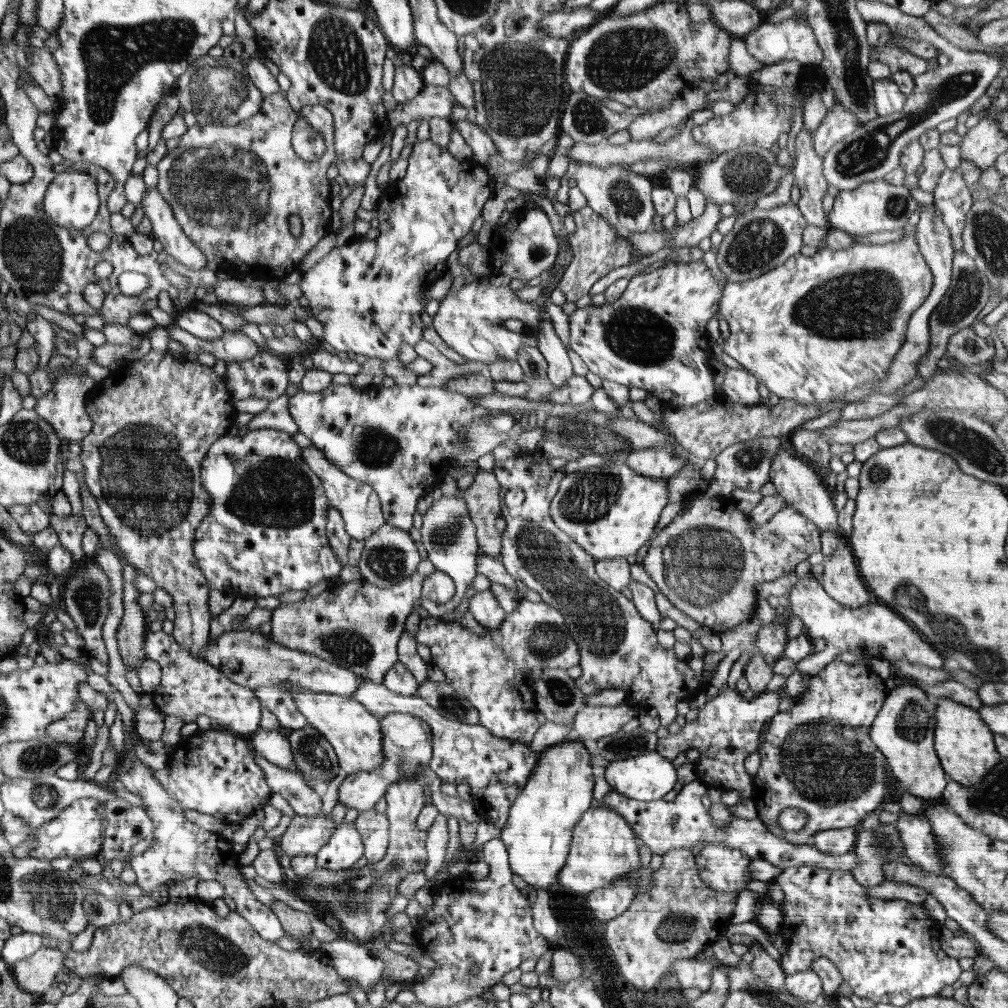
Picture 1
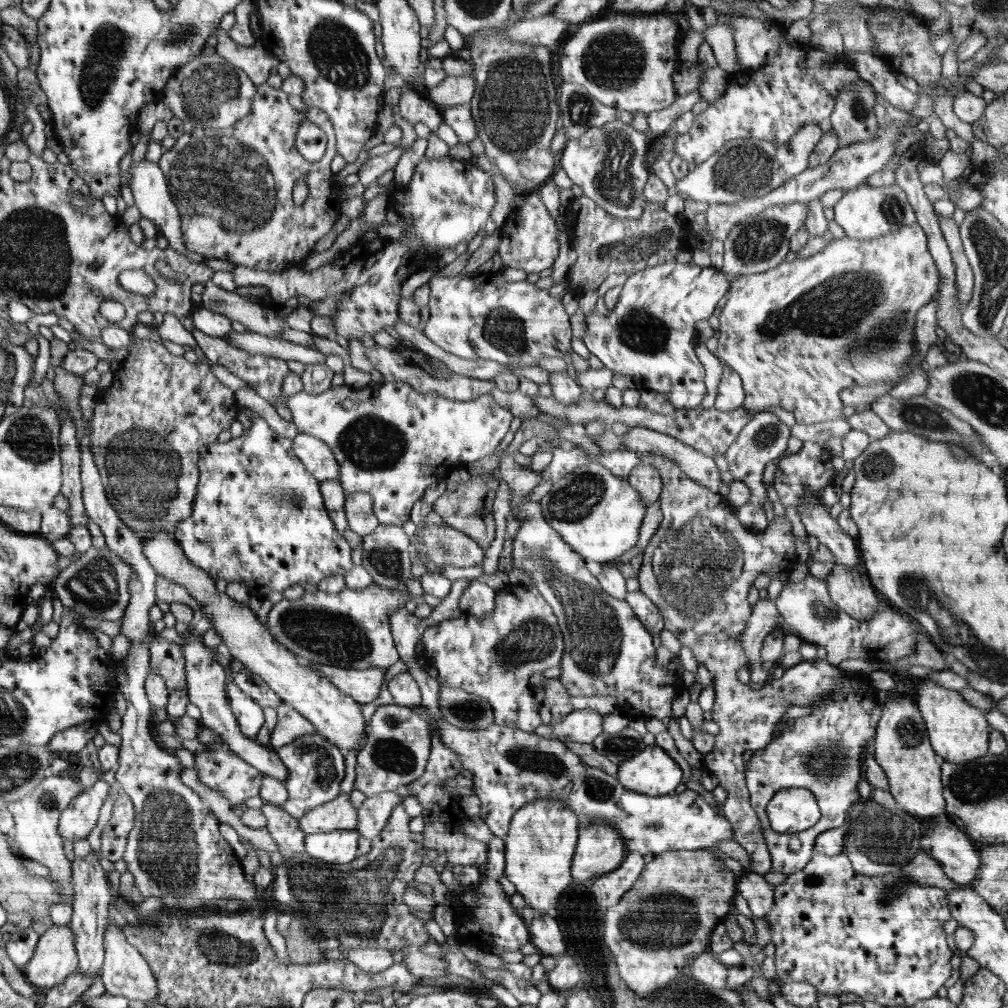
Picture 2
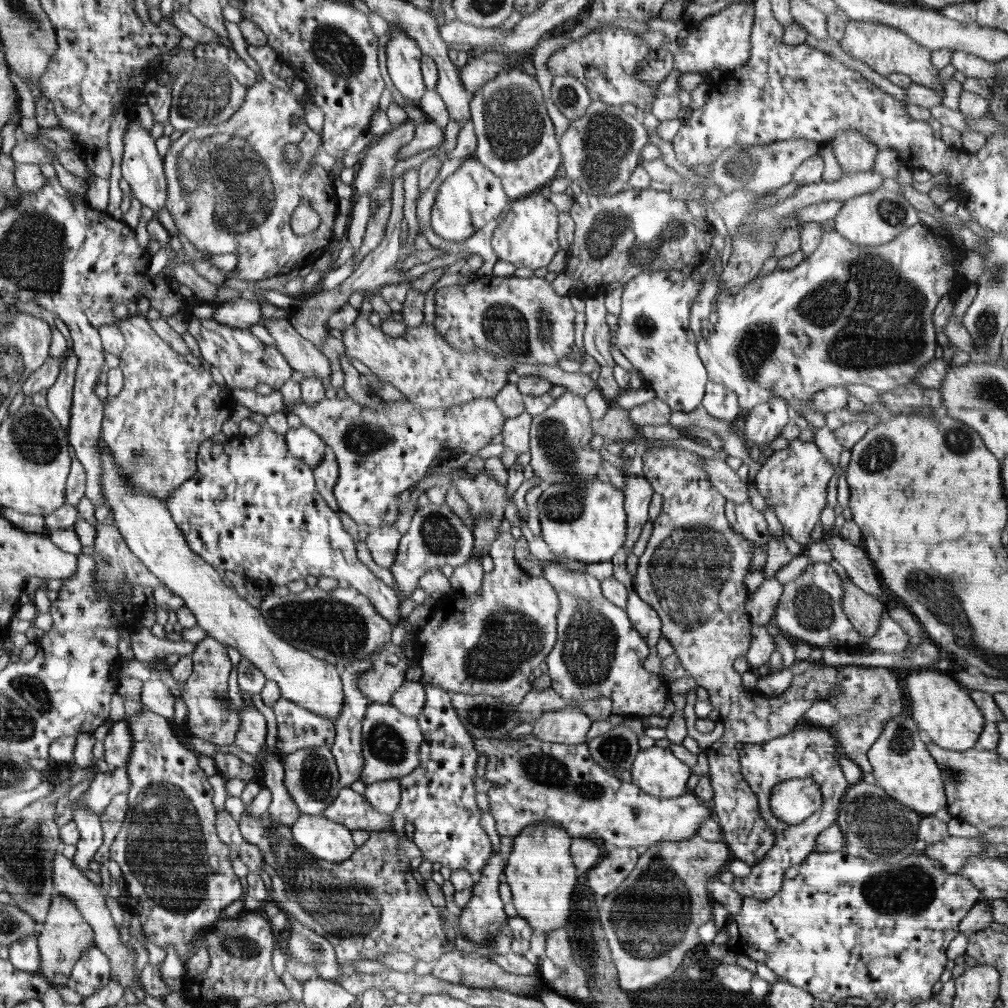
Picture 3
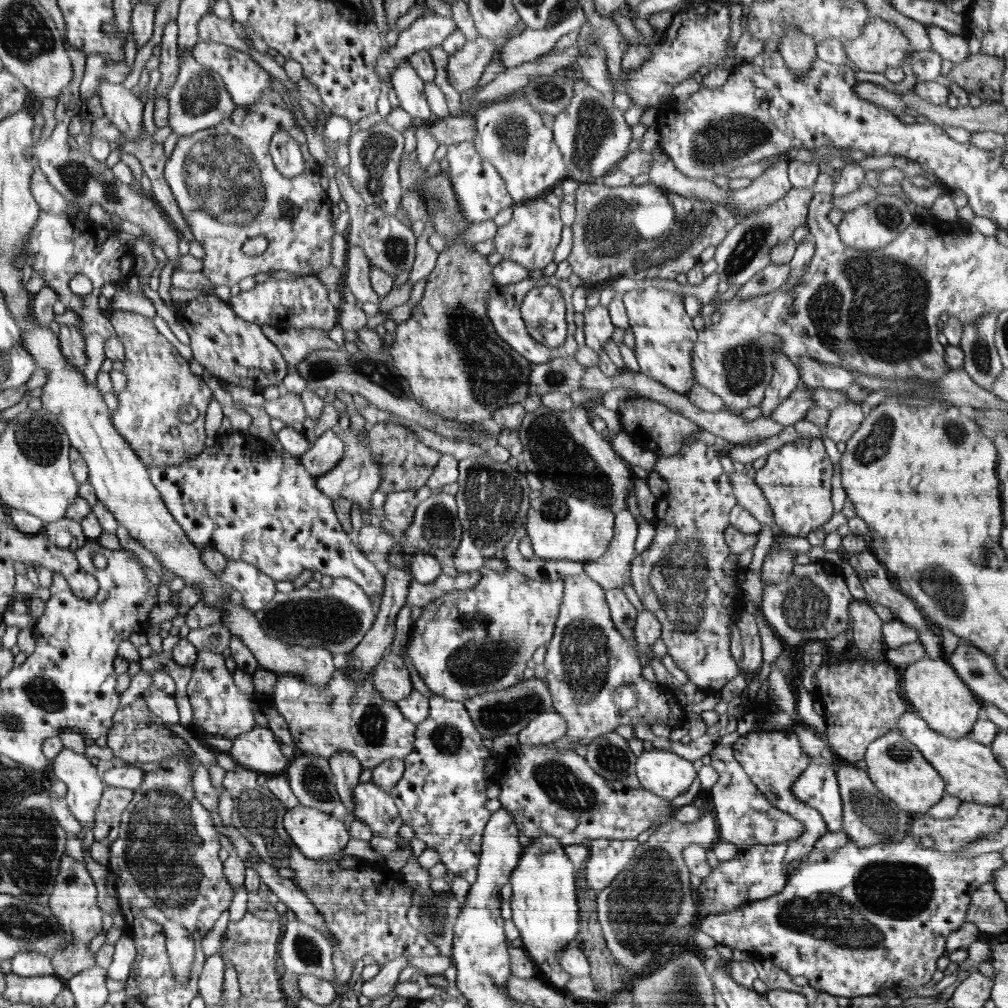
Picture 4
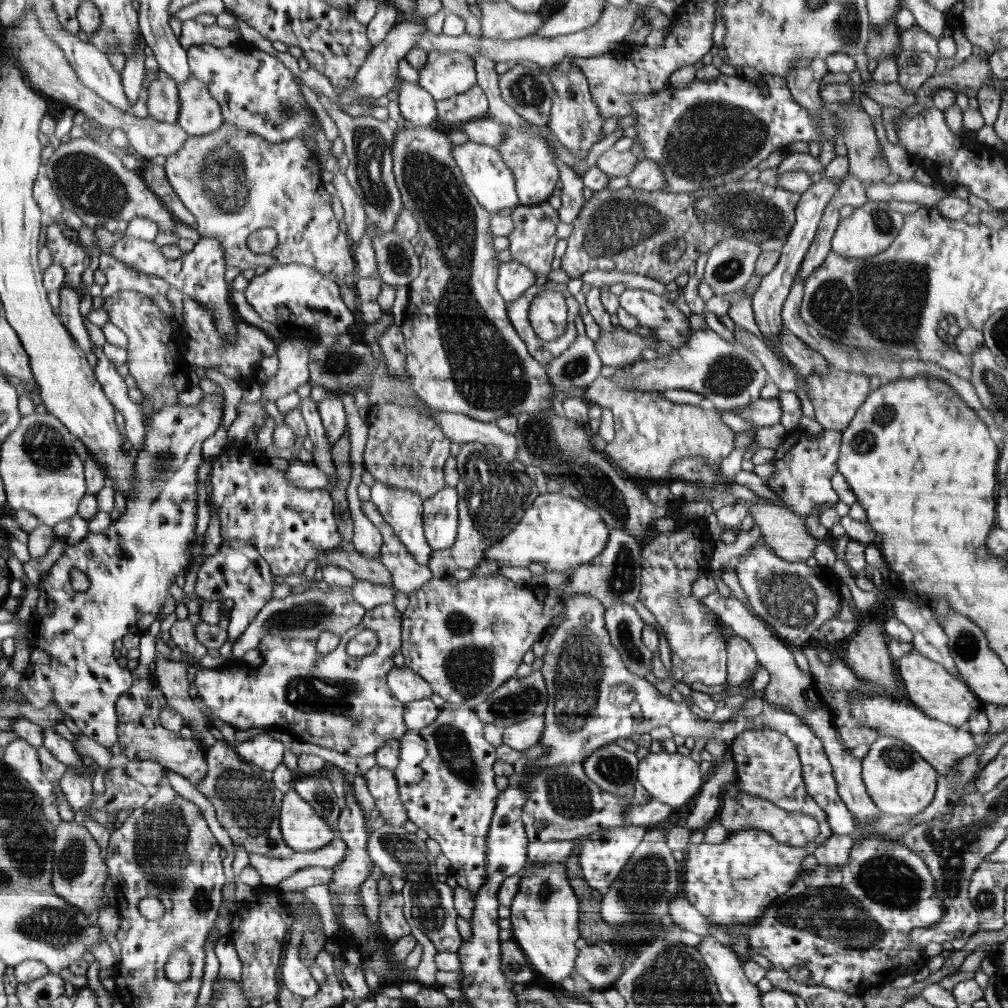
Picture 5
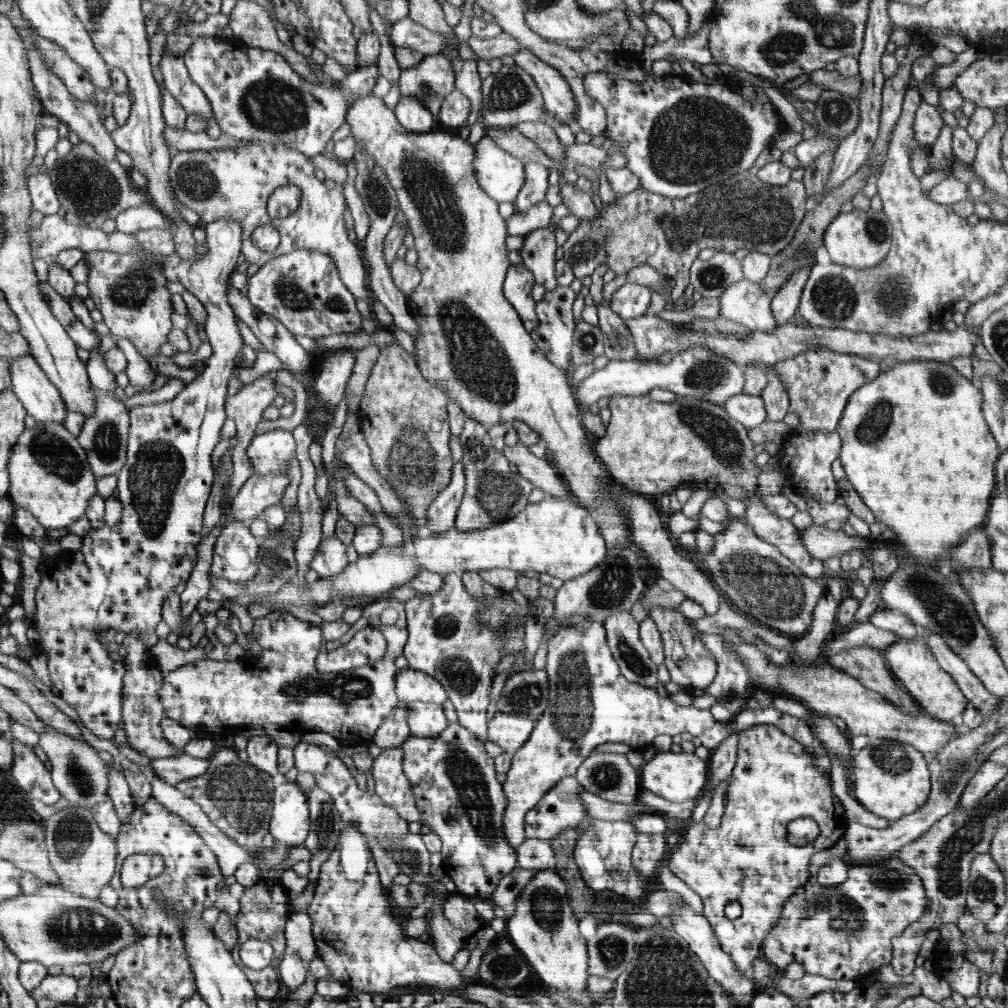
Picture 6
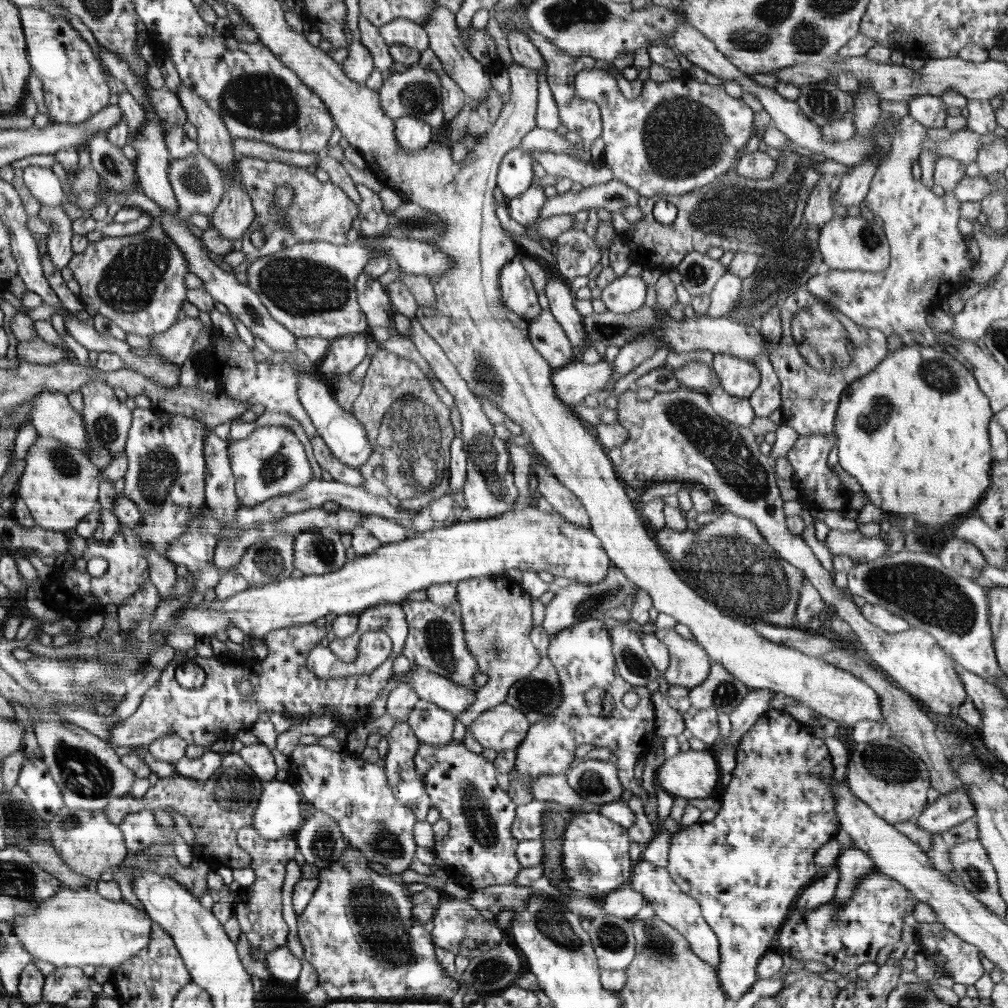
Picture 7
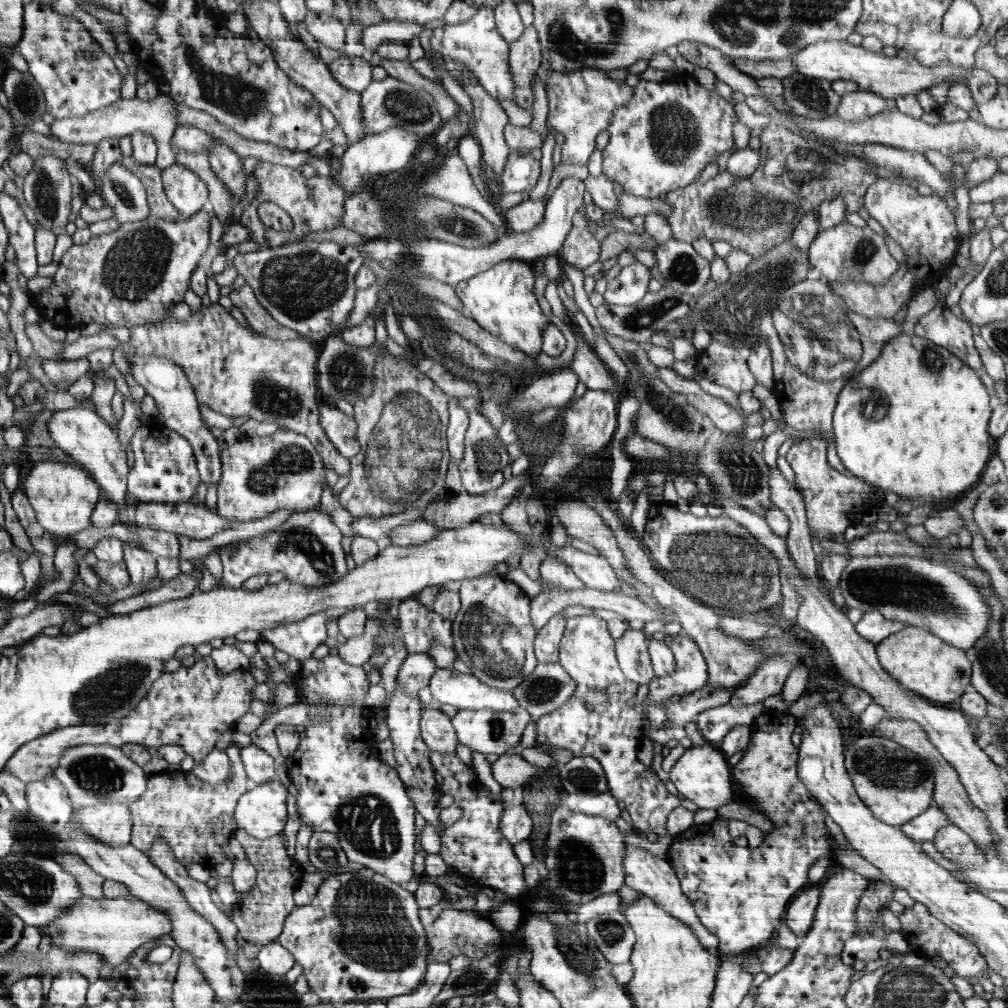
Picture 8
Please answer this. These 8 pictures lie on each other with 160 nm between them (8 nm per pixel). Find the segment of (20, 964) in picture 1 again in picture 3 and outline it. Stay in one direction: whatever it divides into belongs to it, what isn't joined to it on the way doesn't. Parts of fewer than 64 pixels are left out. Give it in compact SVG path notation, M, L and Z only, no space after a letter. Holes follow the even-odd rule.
M53 896L45 920L44 924L40 925L40 937L37 939L42 961L41 969L37 974L54 986L65 986L71 977L74 965L83 957L80 952L85 952L93 944L96 945L95 932L90 922L83 917L82 910L70 898ZM58 954L60 954L60 964L58 964Z

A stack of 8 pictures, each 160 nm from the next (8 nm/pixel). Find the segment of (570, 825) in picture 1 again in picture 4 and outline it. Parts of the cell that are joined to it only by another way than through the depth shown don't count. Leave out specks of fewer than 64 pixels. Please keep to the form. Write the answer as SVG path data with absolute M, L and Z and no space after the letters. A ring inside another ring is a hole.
M540 833L524 847L521 860L508 884L512 888L511 919L523 940L523 948L539 967L541 974L555 964L559 954L580 930L576 897L575 868L554 836Z

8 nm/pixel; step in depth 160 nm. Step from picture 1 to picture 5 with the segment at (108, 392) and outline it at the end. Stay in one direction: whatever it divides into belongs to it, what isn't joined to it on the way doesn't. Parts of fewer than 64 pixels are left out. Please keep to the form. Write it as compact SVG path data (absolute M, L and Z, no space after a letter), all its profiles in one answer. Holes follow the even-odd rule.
M131 290L118 291L108 296L101 308L107 312L109 322L126 333L128 339L126 363L129 374L135 378L137 388L144 392L147 399L140 405L143 425L147 431L150 416L160 412L162 408L176 406L177 394L188 390L188 376L180 376L180 374L188 374L188 369L191 368L182 368L184 356L180 354L178 344L174 340L174 330L168 318L162 314L162 310L148 295Z

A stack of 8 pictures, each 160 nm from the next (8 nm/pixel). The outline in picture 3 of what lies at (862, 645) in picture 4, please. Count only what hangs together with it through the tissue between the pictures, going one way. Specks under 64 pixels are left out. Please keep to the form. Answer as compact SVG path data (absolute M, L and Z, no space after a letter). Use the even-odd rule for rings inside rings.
M850 579L843 581L845 595L842 600L843 612L853 625L853 628L862 637L870 639L878 631L882 613L886 610L881 599L866 594Z

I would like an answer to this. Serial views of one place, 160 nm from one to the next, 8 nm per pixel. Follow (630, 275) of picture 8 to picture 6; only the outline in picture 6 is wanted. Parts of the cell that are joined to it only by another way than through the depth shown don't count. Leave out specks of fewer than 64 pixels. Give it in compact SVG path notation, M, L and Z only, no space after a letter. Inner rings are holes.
M626 282L616 289L609 306L624 320L641 317L646 315L651 296L652 292L648 287Z

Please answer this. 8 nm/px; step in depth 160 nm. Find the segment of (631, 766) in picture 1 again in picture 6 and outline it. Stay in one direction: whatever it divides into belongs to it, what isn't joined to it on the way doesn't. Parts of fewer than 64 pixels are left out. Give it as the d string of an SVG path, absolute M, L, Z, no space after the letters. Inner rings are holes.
M658 752L650 762L640 768L639 772L641 788L673 803L684 802L685 800L693 803L699 801L709 781L708 761L700 760L694 753Z

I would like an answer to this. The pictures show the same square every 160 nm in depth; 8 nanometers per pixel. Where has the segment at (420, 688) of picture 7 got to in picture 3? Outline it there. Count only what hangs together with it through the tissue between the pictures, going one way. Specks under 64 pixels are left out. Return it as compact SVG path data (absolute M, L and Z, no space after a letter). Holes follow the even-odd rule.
M390 643L375 659L372 667L358 677L358 690L370 703L387 705L394 692L406 681L408 668L402 646Z

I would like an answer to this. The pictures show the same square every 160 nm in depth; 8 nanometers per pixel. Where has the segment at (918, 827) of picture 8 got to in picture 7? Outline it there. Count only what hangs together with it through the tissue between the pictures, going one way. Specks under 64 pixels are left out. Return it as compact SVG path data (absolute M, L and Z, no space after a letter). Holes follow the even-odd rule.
M958 783L954 792L938 795L922 810L917 825L930 834L940 834L965 820L974 819L975 810L968 789L965 784Z

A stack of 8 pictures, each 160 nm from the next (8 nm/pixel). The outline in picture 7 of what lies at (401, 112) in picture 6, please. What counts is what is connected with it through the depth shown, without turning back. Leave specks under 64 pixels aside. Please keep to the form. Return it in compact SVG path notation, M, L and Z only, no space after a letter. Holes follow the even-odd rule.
M403 116L395 119L395 123L397 129L394 132L394 139L398 141L398 145L402 146L402 151L406 153L422 151L433 140L434 129L422 122L420 118Z

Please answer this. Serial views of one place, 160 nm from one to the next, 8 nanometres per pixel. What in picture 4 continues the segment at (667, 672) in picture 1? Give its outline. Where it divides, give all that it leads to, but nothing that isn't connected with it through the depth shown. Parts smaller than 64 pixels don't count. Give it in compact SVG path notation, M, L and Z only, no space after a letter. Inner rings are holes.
M586 573L567 576L562 581L563 602L543 664L548 673L544 680L552 696L554 710L564 717L567 726L566 736L570 736L575 743L580 743L583 751L598 736L615 732L618 726L633 726L637 722L651 726L664 722L676 728L684 724L687 714L677 699L675 689L648 682L643 678L643 661L638 658L636 647L626 643L616 629L602 585Z

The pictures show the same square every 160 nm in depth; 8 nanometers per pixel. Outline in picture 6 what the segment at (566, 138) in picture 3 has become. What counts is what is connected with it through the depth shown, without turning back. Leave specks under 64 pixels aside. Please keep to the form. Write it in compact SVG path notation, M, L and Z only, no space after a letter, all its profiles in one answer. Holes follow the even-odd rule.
M524 49L513 56L515 64L532 76L541 90L545 107L560 119L562 124L573 127L575 117L574 93L553 66L549 66L532 51Z

